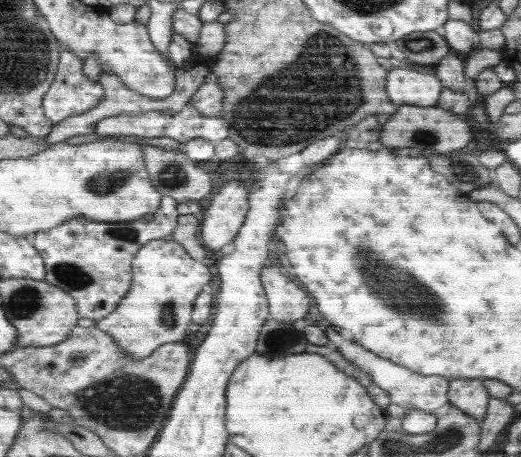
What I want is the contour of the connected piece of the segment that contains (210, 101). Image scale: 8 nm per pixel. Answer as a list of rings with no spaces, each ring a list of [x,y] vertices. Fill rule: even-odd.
[[[211,71],[205,76],[202,84],[194,91],[190,103],[205,117],[221,116],[224,111],[222,104],[225,97],[224,89],[218,82],[218,77]]]

